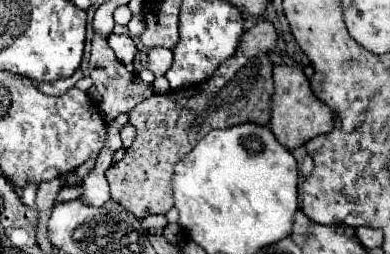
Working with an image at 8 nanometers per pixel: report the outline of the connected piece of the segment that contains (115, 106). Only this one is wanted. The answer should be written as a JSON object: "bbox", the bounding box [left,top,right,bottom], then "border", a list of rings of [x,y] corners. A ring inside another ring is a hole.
{"bbox":[89,35,153,121],"border":[[[101,35],[93,37],[93,47],[91,47],[91,61],[89,61],[89,71],[91,71],[91,79],[95,83],[95,87],[101,93],[101,103],[99,103],[99,111],[103,113],[105,121],[113,121],[119,113],[129,113],[137,103],[145,101],[149,95],[153,95],[153,85],[143,83],[139,79],[137,73],[131,73],[125,69],[123,63],[119,63],[115,59],[113,49],[107,45],[107,39]]]}

